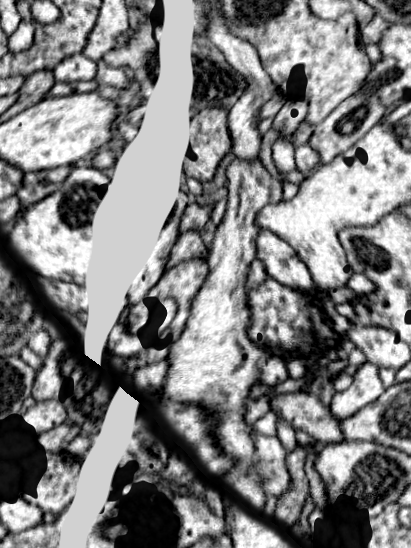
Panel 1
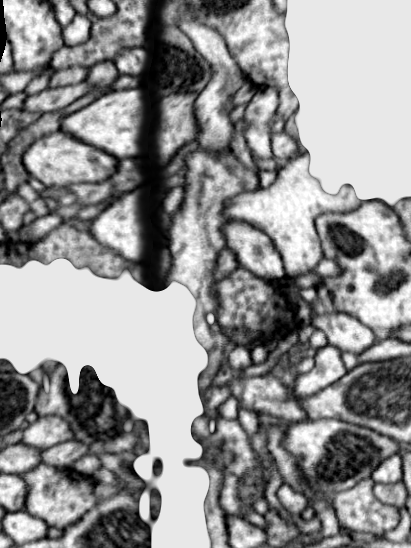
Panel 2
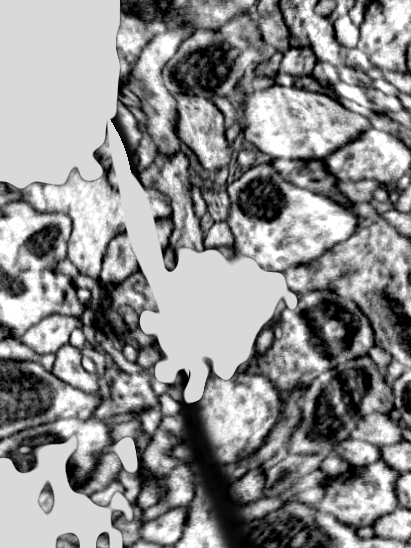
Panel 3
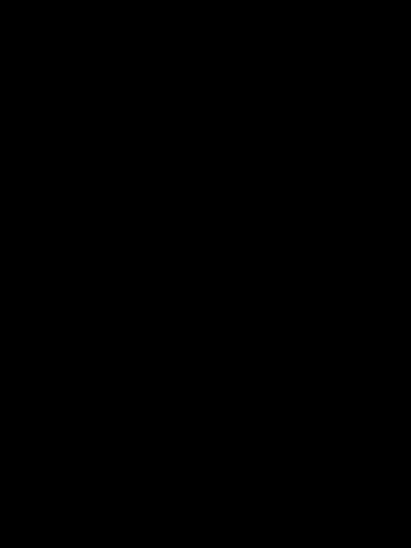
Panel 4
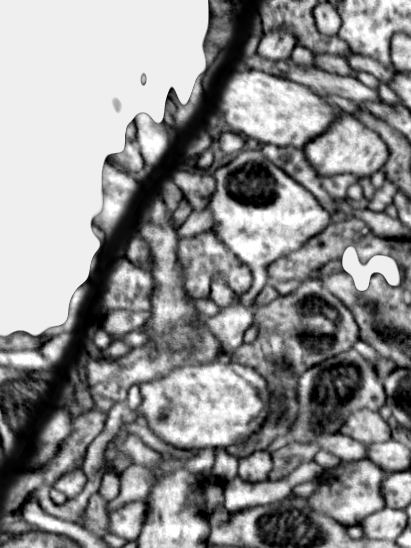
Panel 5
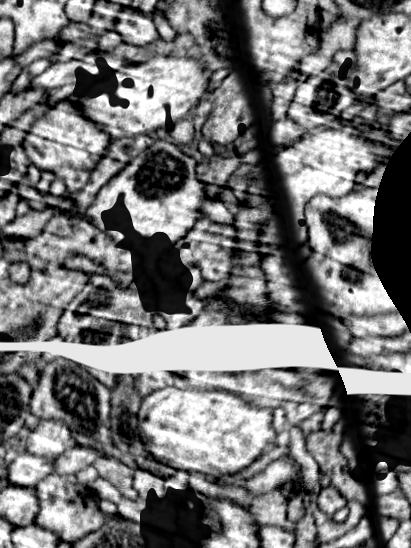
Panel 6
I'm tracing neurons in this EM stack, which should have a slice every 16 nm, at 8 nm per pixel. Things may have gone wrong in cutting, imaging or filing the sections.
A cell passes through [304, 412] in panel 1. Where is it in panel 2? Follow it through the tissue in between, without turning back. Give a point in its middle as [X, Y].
[266, 394]

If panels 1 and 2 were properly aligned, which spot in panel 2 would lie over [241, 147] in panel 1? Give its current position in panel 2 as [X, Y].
[208, 134]

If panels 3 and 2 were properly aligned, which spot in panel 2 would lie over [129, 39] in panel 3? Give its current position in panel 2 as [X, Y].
[236, 33]

